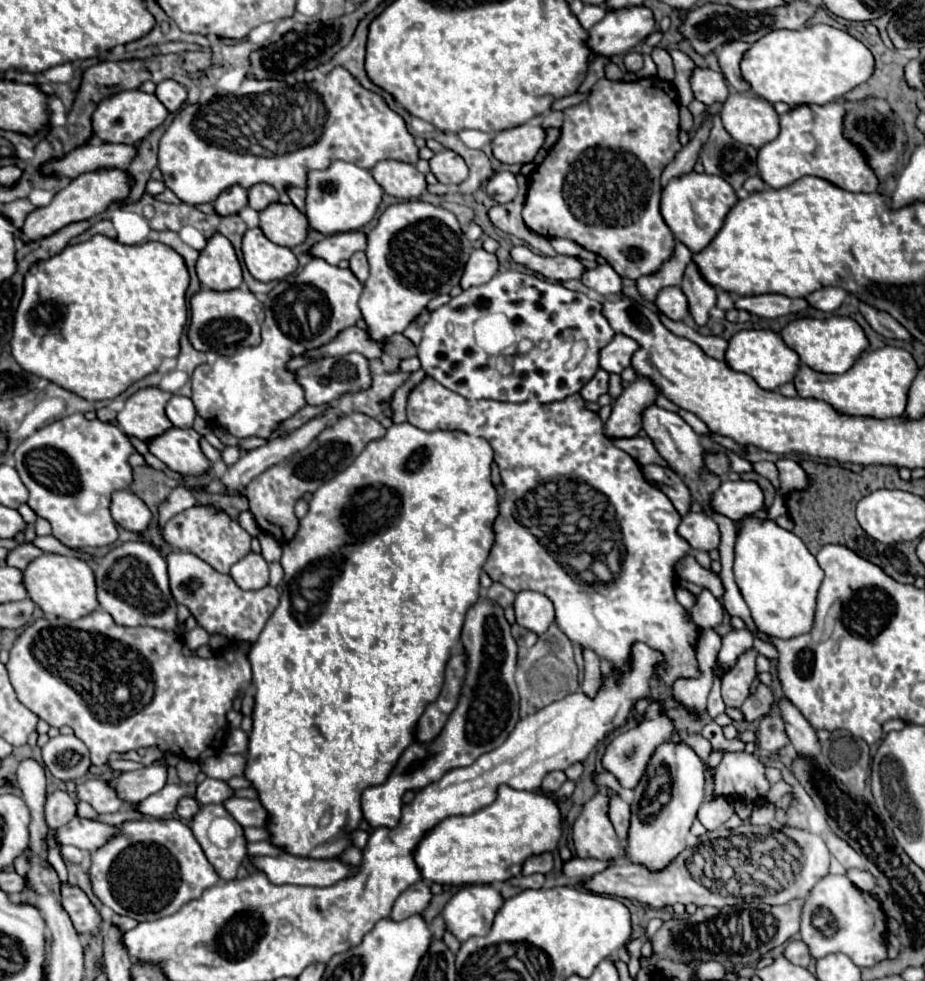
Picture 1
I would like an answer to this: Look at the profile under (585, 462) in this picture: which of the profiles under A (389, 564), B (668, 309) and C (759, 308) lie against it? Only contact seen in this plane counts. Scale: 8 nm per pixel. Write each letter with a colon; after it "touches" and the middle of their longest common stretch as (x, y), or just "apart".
A: touches (456, 429)
B: apart
C: apart

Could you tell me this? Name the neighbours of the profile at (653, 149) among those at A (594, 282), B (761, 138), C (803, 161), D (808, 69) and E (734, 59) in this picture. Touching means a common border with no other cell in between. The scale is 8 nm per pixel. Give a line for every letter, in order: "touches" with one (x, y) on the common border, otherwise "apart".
A: touches (614, 270)
B: apart
C: apart
D: apart
E: apart

